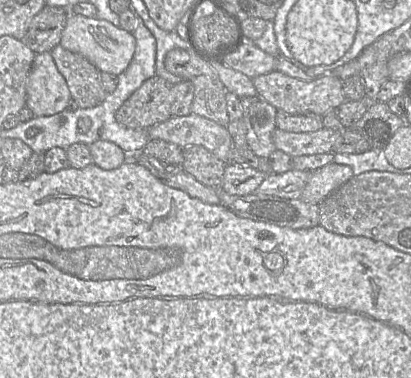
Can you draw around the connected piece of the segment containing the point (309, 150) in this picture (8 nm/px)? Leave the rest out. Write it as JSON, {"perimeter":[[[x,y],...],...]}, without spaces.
{"perimeter":[[[276,128],[273,142],[276,149],[291,157],[331,153],[340,130],[322,128],[314,132],[287,132]]]}

